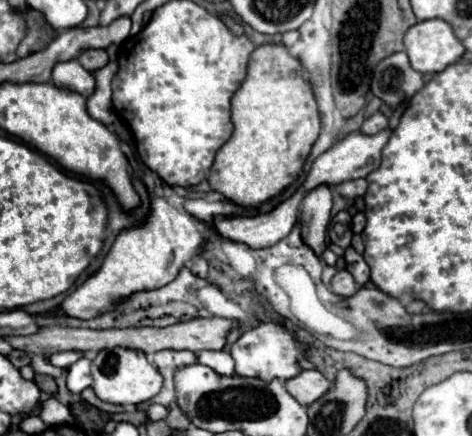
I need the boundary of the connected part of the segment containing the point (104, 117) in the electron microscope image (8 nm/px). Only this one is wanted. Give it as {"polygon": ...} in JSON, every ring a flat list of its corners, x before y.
{"polygon":[[114,61,94,71,96,91,92,97,88,97,88,113,96,121,102,121,104,125,112,125,112,121,116,119,116,111,112,107,112,77,116,75,116,71,118,71,118,65]]}

